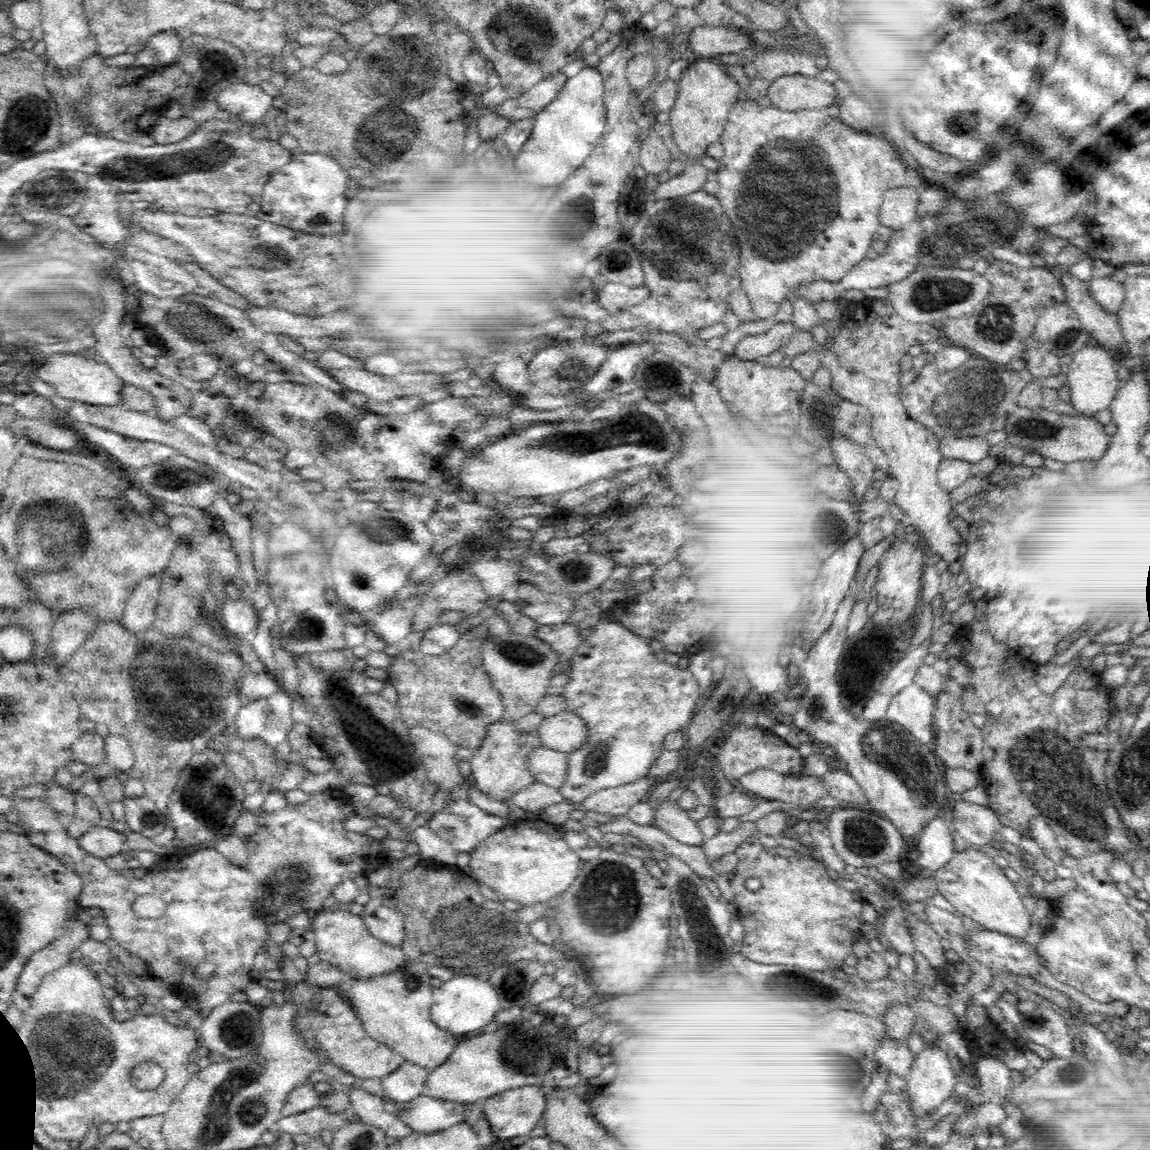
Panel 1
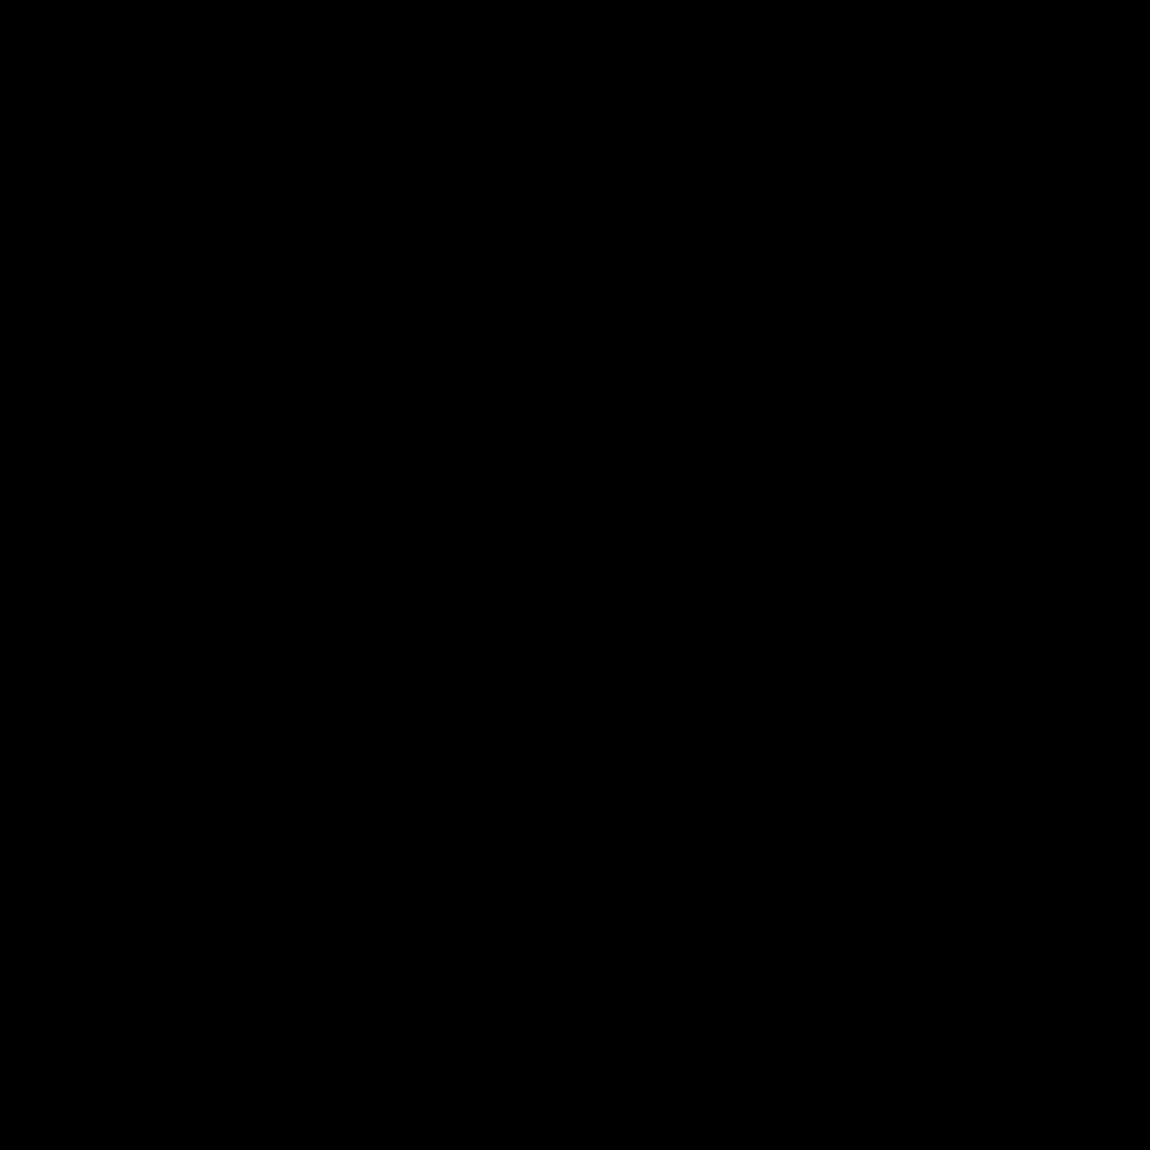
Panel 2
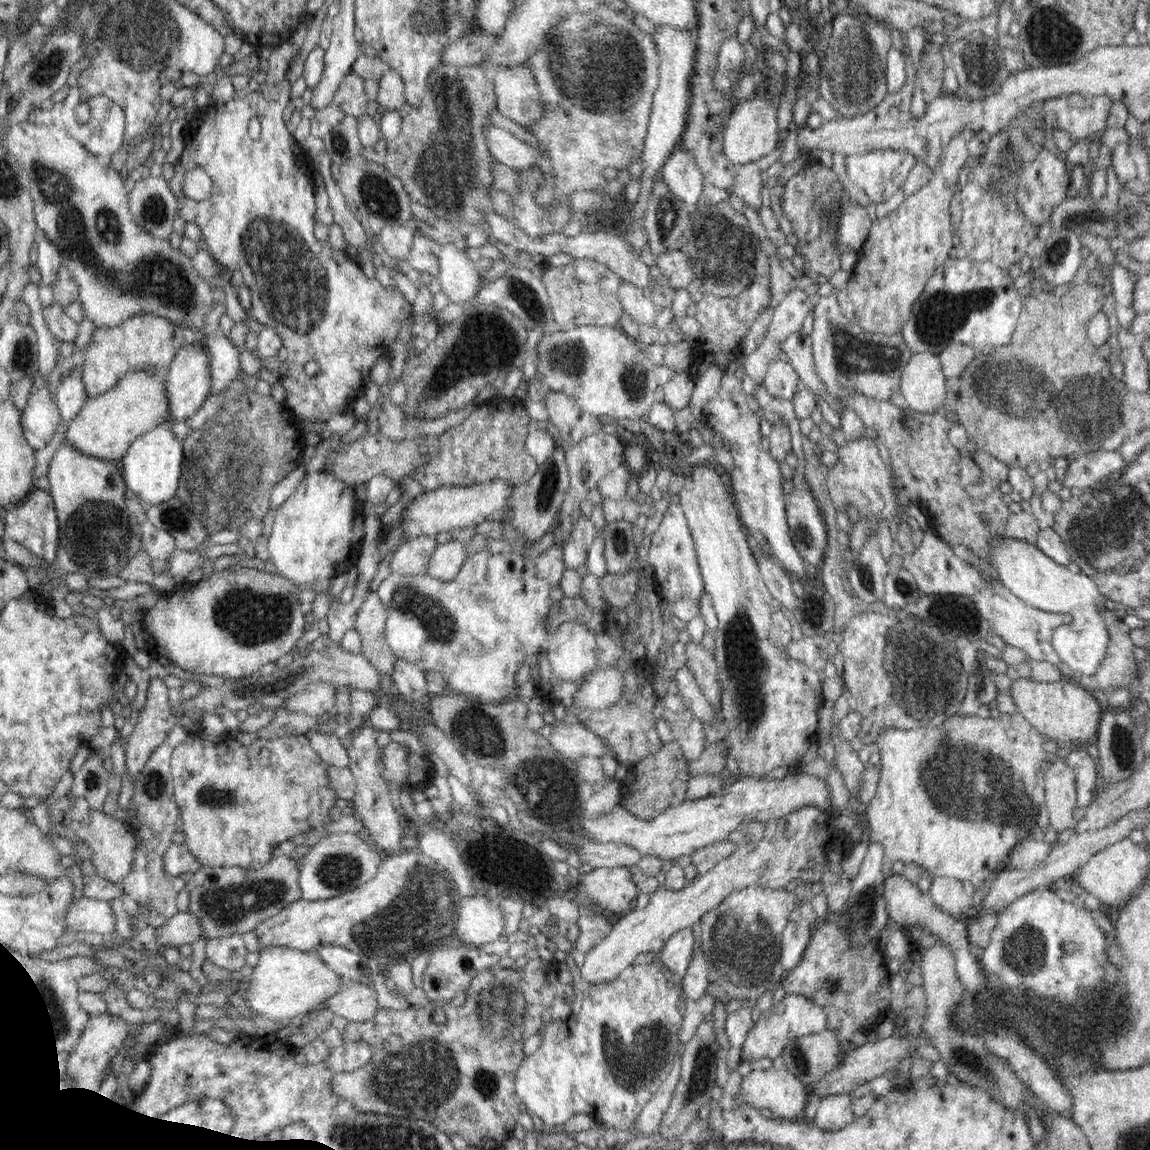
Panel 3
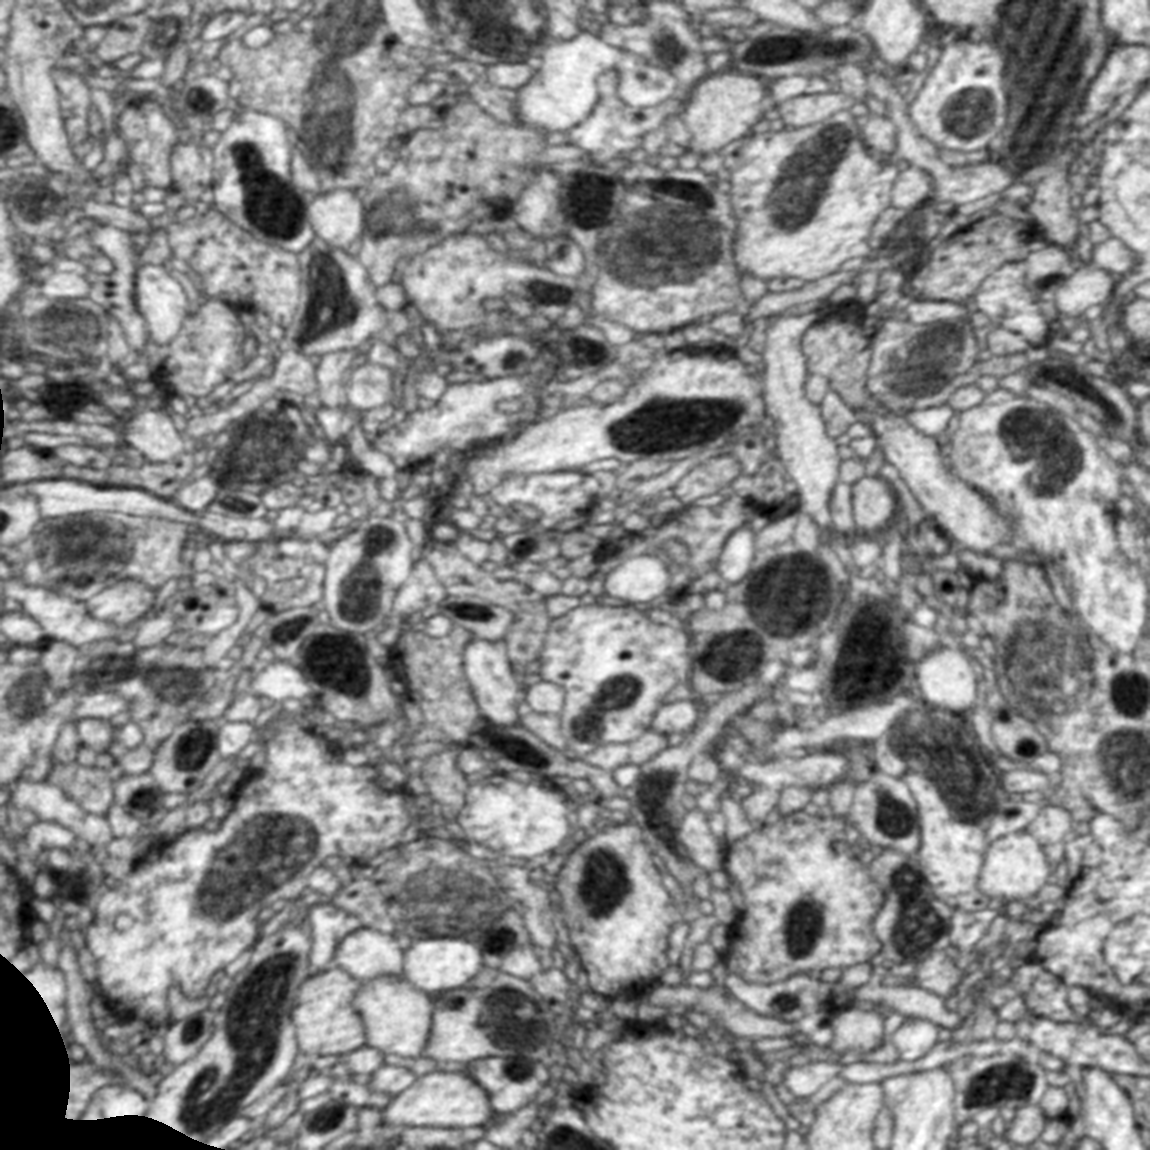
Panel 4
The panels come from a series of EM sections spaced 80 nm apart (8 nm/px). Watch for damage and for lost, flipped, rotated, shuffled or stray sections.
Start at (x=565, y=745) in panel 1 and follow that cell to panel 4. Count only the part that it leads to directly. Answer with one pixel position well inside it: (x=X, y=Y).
(x=545, y=698)

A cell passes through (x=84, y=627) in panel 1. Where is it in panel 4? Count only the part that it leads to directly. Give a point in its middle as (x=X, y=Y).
(x=123, y=601)

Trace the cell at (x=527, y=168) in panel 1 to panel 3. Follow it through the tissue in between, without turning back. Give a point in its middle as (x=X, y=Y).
(x=1033, y=578)

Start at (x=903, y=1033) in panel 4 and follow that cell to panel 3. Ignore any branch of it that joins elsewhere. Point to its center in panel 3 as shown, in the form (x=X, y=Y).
(x=89, y=916)

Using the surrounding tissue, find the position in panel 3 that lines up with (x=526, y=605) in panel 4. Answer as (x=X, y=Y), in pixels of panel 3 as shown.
(x=557, y=534)

